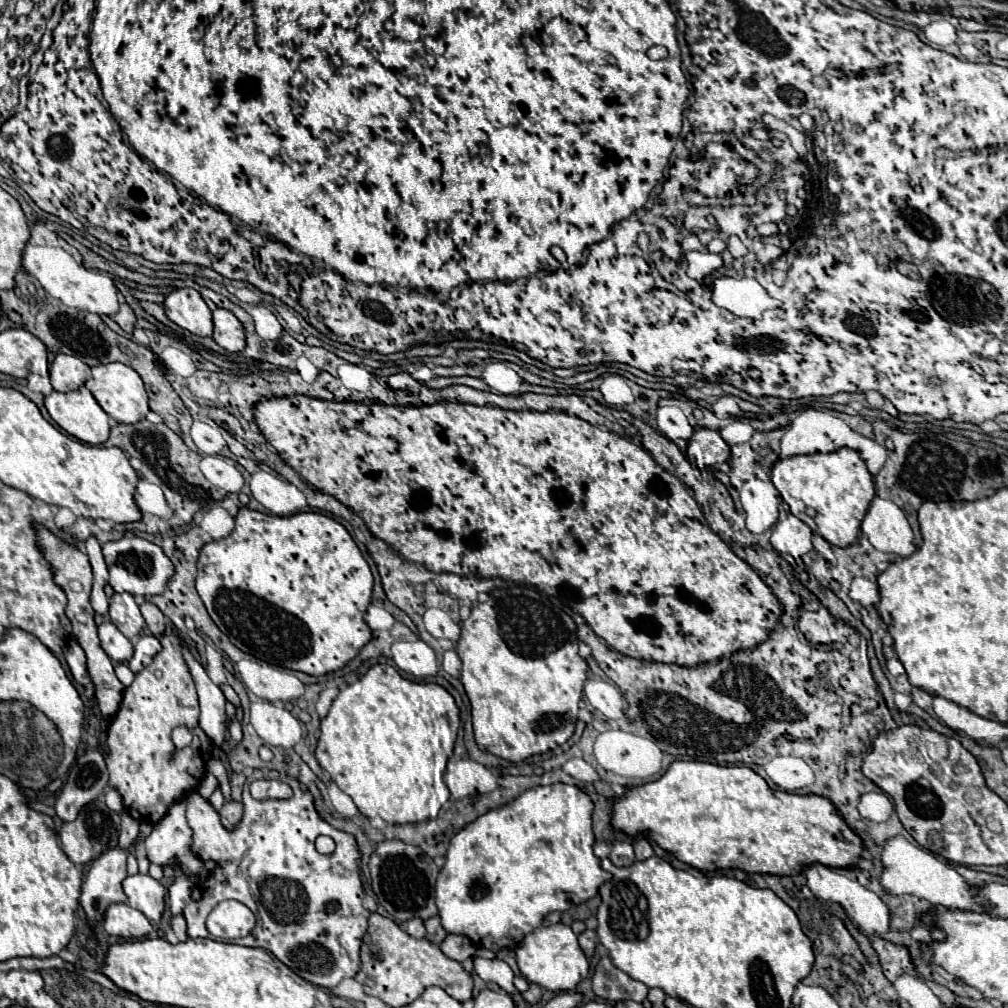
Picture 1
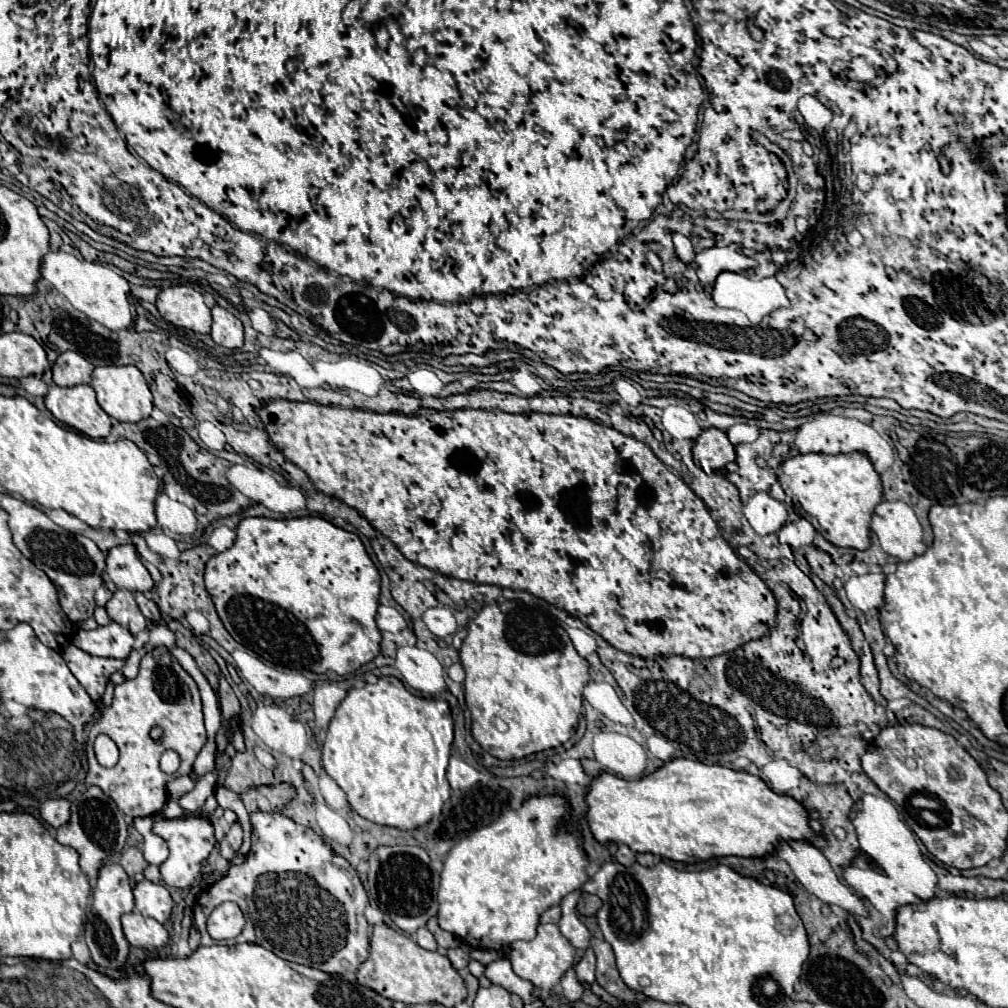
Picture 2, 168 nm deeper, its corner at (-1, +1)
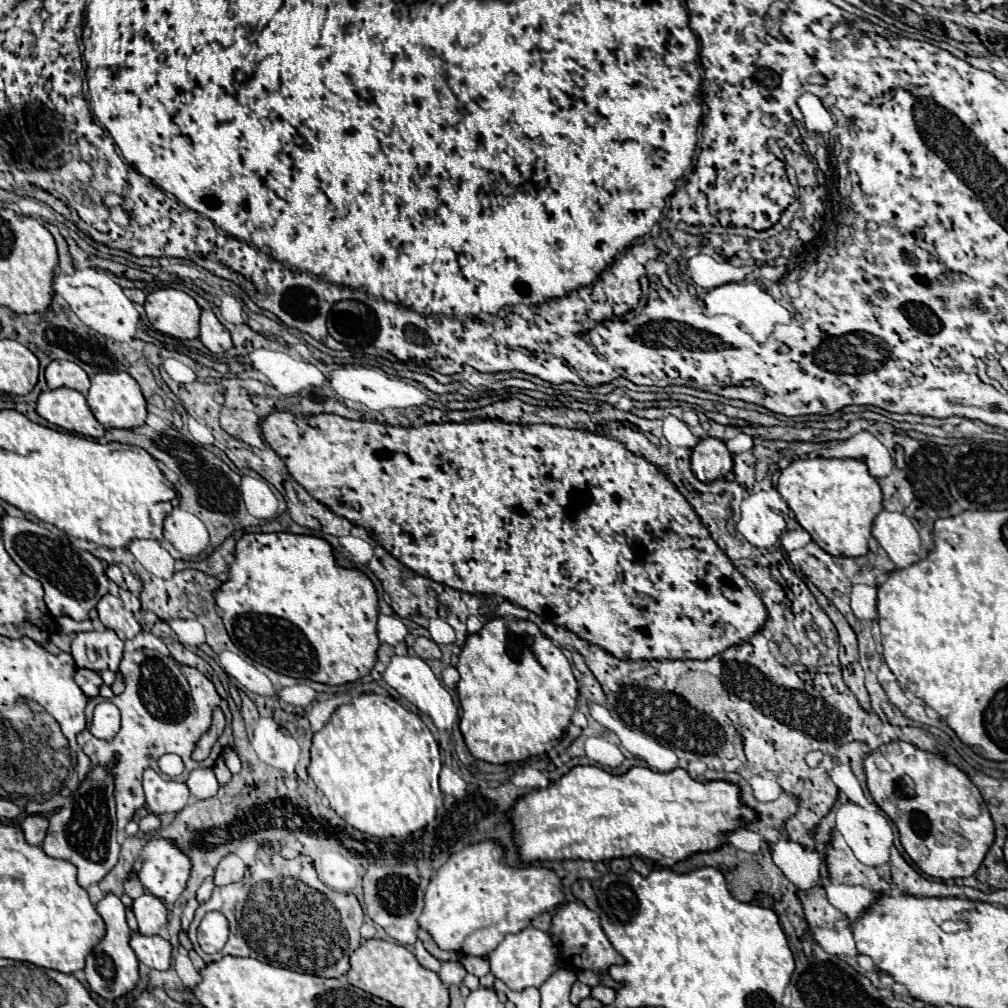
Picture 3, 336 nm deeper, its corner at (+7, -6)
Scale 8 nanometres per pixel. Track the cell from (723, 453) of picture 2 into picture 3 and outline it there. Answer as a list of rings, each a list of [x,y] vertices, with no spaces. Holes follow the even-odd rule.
[[[717,438],[699,440],[693,448],[691,468],[701,482],[713,482],[723,478],[733,468],[733,460],[725,442]]]

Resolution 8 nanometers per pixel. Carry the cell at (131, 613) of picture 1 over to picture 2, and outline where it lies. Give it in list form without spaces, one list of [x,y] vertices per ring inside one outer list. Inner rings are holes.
[[[119,589],[111,601],[105,605],[107,609],[107,615],[117,621],[121,627],[129,629],[133,635],[137,635],[139,631],[147,629],[147,621],[145,617],[141,615],[135,599],[133,599],[133,593],[131,591],[123,591]]]

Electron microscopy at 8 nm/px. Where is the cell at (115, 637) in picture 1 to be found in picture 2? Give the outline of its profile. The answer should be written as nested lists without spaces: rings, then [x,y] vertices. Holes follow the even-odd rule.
[[[111,621],[109,625],[97,627],[93,631],[77,631],[73,645],[95,657],[127,659],[129,651],[135,645],[135,637],[125,627]]]

